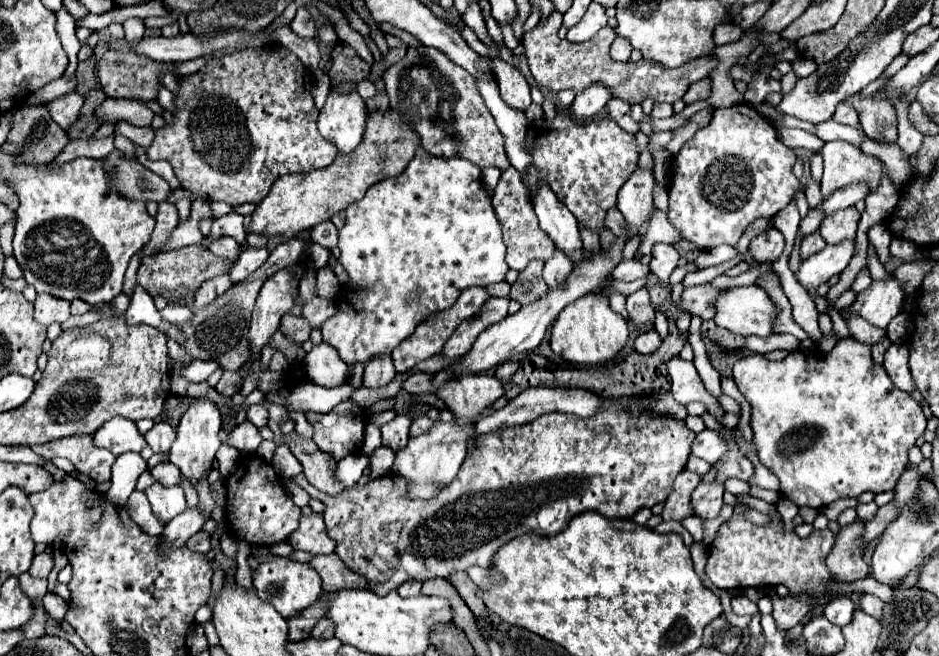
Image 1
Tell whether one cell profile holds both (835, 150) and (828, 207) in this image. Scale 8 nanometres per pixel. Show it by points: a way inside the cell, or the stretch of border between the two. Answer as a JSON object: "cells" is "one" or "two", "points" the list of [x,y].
{"cells":"two","points":[[821,204],[824,204],[834,191],[861,180],[864,180],[870,186],[871,191]]}

